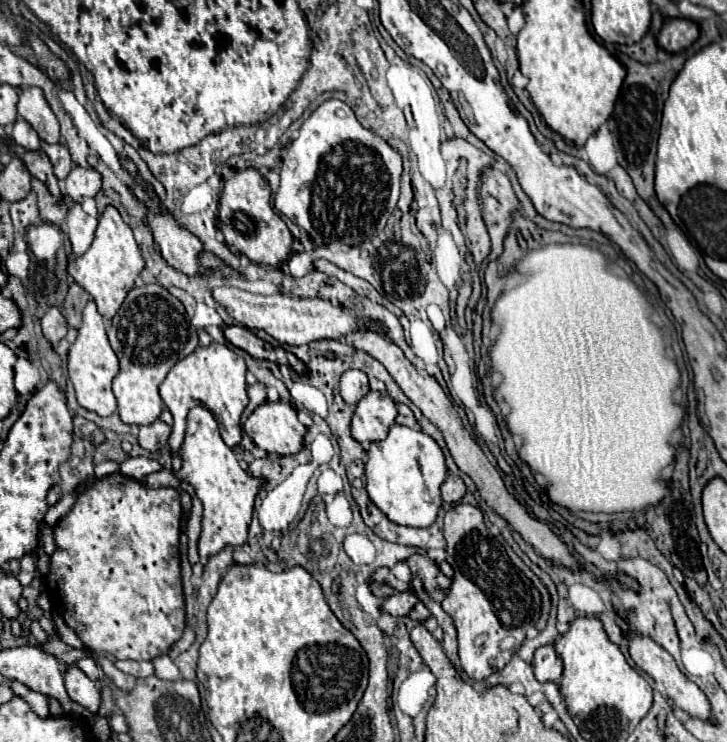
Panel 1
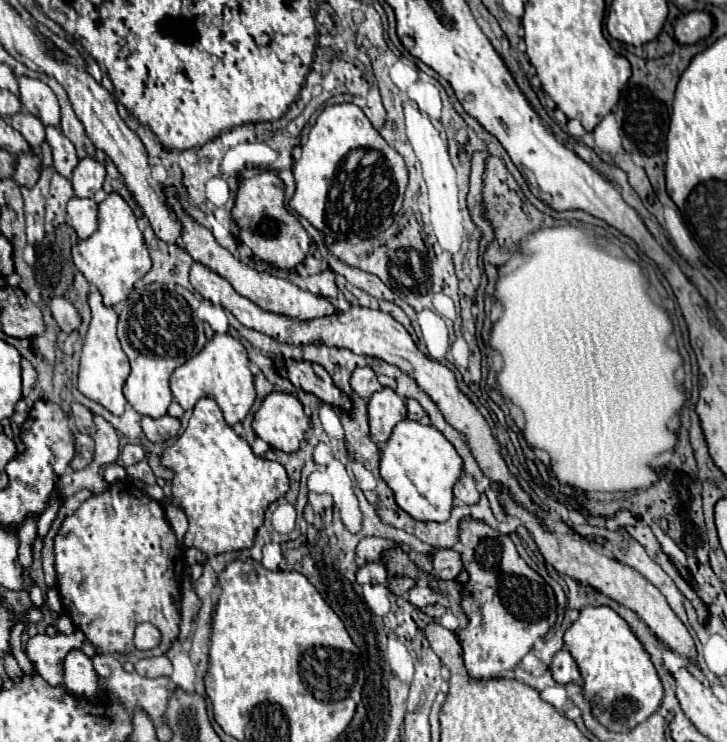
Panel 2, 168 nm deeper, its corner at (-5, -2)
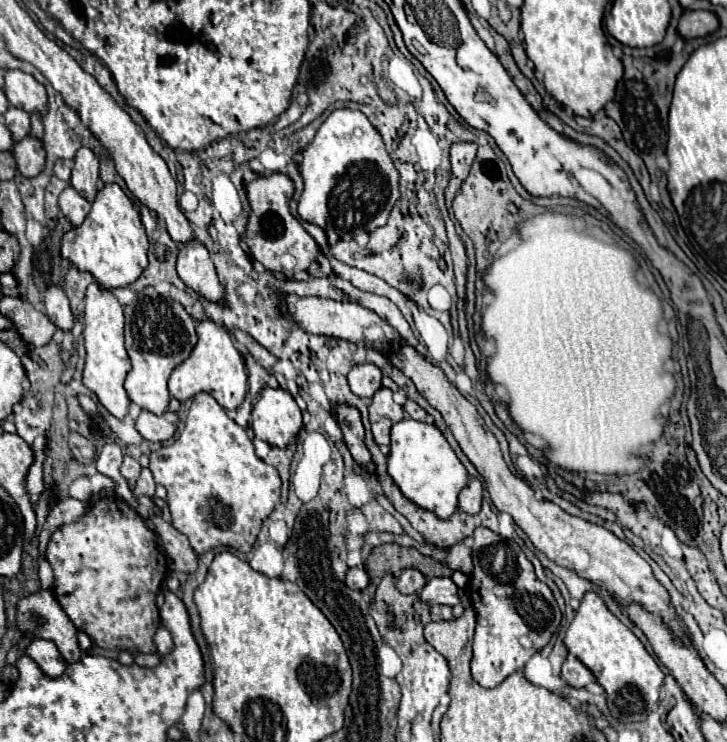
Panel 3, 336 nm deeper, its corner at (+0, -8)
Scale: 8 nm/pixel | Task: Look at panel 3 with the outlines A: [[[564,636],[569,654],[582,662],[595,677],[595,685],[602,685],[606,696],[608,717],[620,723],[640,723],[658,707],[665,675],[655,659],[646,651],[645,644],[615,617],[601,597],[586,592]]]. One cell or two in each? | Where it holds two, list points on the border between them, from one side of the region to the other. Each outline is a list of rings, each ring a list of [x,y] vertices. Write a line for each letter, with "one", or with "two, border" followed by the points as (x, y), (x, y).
A: one

